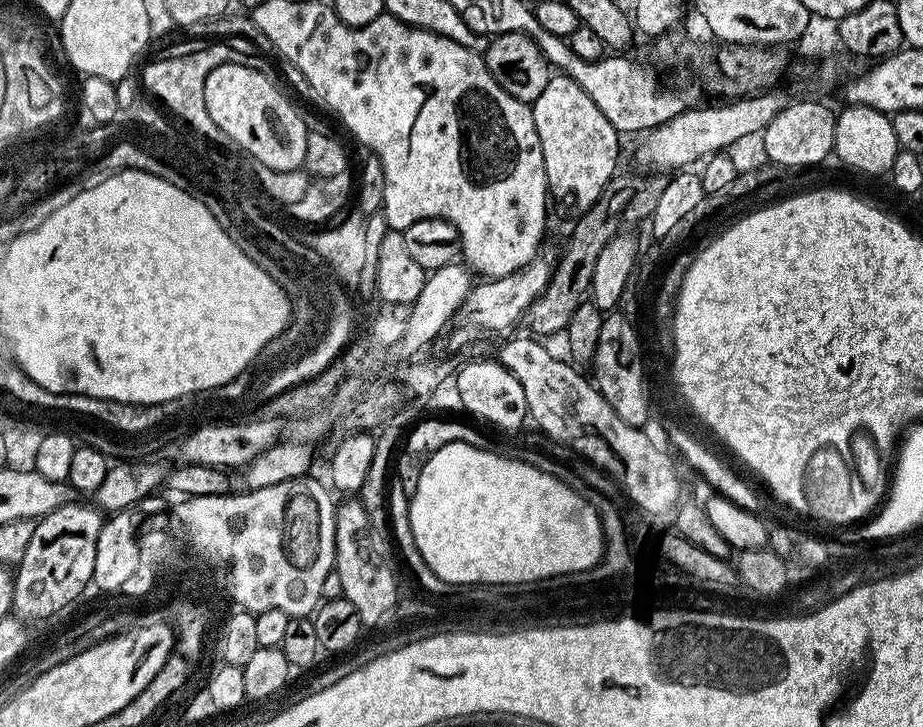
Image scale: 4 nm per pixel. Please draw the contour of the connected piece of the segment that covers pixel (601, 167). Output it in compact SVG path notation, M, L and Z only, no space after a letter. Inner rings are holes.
M563 74L549 75L546 90L538 94L530 107L538 130L538 142L542 142L542 162L551 199L565 204L572 214L590 210L590 206L598 202L602 190L617 175L621 133L606 122L606 114L594 106L590 94Z

